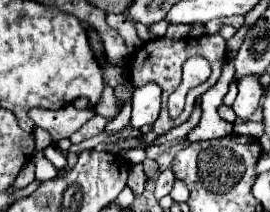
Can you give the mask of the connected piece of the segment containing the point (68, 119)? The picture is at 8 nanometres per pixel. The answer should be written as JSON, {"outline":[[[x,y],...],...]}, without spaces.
{"outline":[[[72,104],[62,106],[62,110],[42,110],[42,108],[30,110],[30,118],[34,120],[34,124],[38,128],[48,130],[52,140],[56,142],[80,130],[90,118],[94,118],[94,114],[96,114],[94,108],[78,110]]]}

